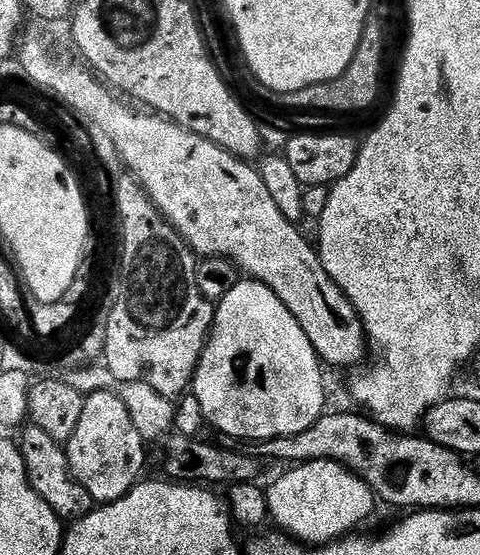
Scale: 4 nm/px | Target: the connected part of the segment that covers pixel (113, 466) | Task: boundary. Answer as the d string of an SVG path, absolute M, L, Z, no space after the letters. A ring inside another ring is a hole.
M97 391L84 396L81 423L77 423L77 431L73 431L65 448L77 483L81 483L97 503L121 499L144 476L148 446L141 435L137 435L137 427L133 427L133 419L129 419L129 410L121 403L118 392Z

